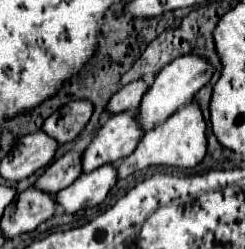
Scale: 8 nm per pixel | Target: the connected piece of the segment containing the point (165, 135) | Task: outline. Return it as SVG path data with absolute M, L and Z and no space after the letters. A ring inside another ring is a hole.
M195 102L185 104L181 110L171 114L161 126L149 130L141 136L141 144L137 144L135 152L129 158L117 164L117 178L125 178L137 170L149 166L179 166L179 168L193 168L197 166L207 152L207 138L205 138L205 120Z

